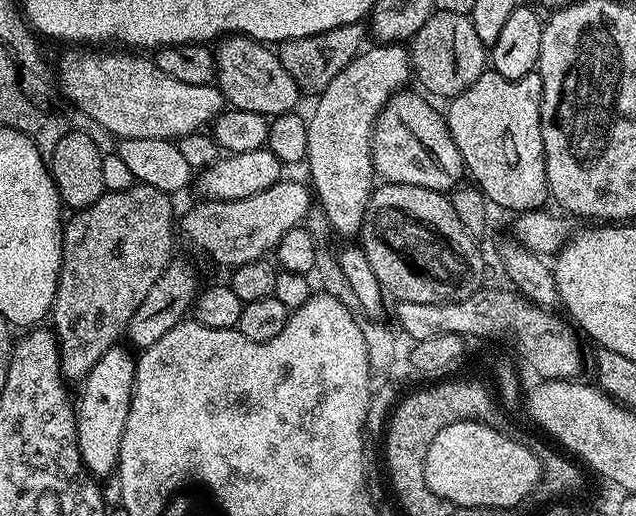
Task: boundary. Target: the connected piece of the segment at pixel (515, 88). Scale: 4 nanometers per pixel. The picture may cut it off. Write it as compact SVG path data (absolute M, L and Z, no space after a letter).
M484 72L465 92L446 103L445 121L461 152L463 164L468 175L473 177L474 185L482 190L492 207L500 206L510 212L537 210L548 201L547 165L545 164L545 144L541 140L541 100L543 85L538 72L527 74L517 80L509 80L494 72Z

